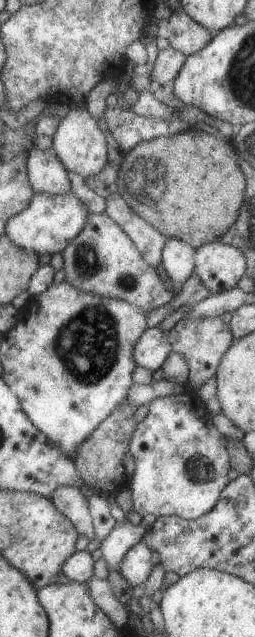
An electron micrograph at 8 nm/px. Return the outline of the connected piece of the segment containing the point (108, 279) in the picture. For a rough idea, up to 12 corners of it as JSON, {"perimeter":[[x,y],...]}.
{"perimeter":[[106,213],[67,244],[66,282],[145,312],[173,299]]}

